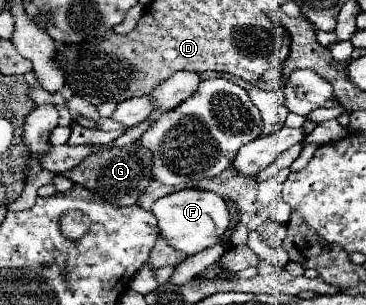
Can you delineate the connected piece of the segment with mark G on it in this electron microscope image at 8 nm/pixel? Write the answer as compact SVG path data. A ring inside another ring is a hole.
M128 144L122 148L98 146L98 152L92 152L88 158L82 160L80 166L62 172L62 176L70 178L78 186L88 188L90 192L98 194L102 200L112 202L118 208L124 208L124 206L136 204L142 192L154 180L152 178L152 154L142 144Z

